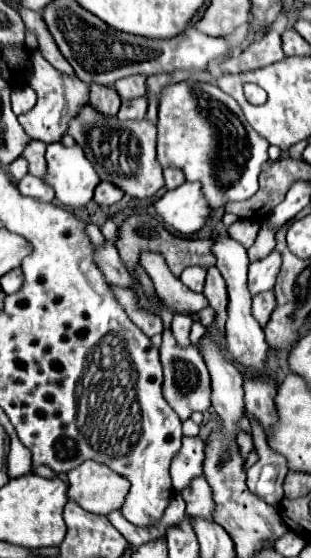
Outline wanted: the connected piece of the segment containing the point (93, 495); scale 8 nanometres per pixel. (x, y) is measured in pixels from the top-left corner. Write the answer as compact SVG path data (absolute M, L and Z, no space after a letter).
M85 461L67 475L69 499L89 513L109 515L129 493L129 481L97 461Z

